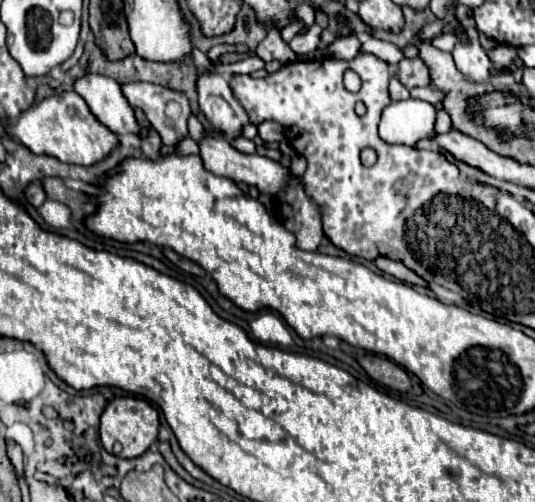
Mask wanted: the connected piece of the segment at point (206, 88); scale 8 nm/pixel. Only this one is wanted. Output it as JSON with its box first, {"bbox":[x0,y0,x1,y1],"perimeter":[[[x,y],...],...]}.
{"bbox":[197,73,249,139],"perimeter":[[[201,73],[197,77],[197,95],[199,107],[213,129],[225,133],[227,139],[241,135],[241,127],[249,123],[249,117],[221,75]]]}

